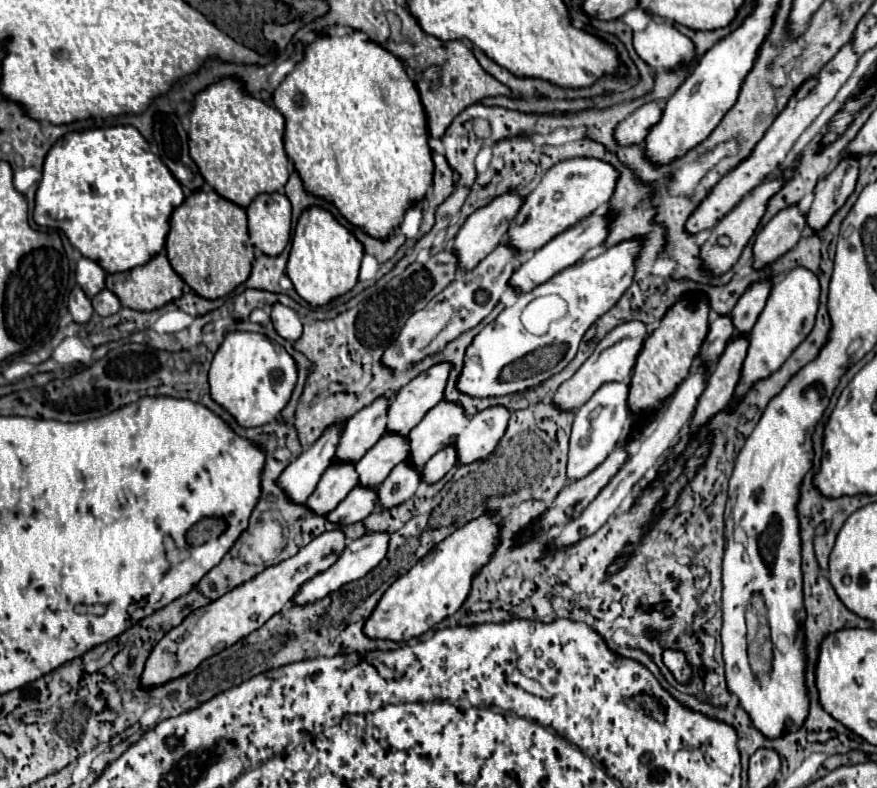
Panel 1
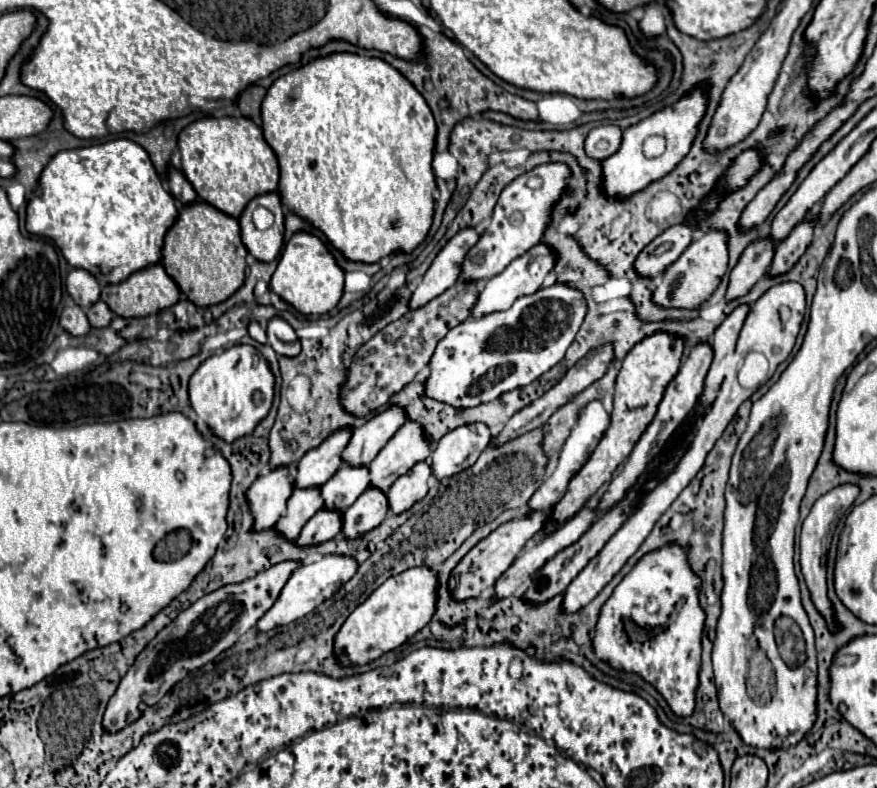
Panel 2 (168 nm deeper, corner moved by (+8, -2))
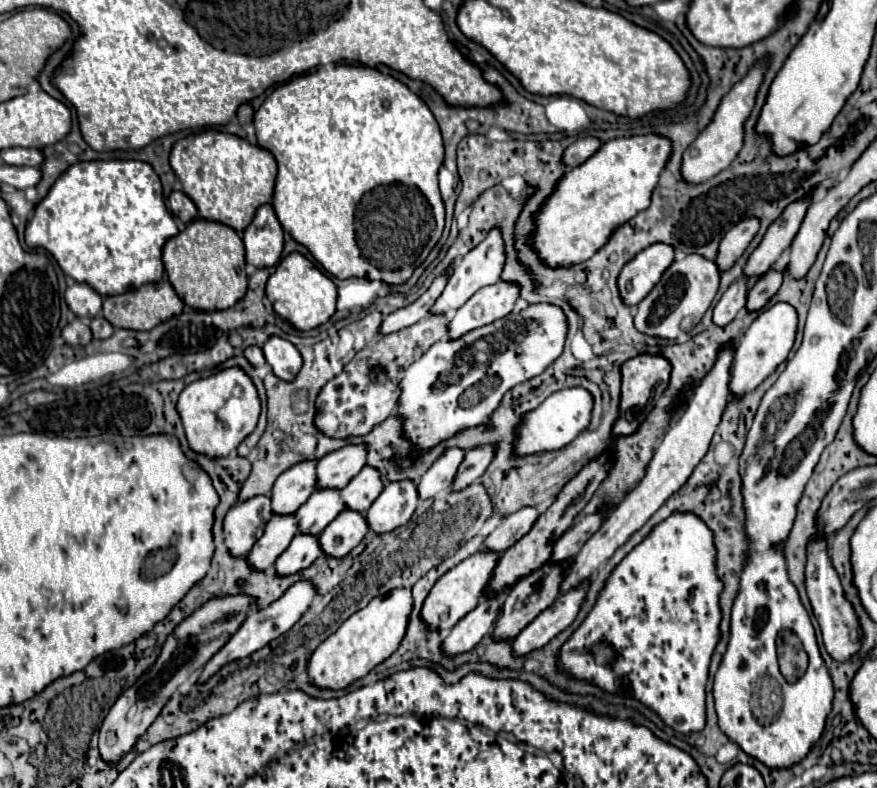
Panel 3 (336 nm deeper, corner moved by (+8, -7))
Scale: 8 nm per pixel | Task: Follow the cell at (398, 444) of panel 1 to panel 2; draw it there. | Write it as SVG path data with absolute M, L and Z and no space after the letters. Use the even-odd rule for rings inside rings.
M342 465L342 467L322 485L324 505L326 505L326 509L344 511L344 509L348 509L368 487L370 487L370 469L368 469L368 465L360 465L360 467Z

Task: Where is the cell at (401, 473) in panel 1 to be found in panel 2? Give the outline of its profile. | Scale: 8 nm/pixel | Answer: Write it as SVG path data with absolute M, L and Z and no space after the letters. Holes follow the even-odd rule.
M370 487L366 489L352 507L346 509L344 519L346 523L342 525L342 533L350 539L354 539L354 535L364 535L368 531L372 531L374 527L378 527L386 513L388 513L390 505L388 505L388 495L378 489L378 487Z

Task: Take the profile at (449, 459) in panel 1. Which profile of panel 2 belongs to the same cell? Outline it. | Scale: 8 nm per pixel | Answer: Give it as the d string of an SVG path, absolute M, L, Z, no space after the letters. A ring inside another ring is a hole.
M416 463L406 475L398 477L394 485L388 489L390 509L394 513L402 513L410 509L416 501L420 501L428 493L428 479L432 475L432 469L428 463Z

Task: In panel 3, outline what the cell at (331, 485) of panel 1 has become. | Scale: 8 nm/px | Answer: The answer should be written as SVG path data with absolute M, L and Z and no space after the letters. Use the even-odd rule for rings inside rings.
M272 516L266 524L264 534L256 540L246 562L250 568L264 572L274 566L274 560L288 548L290 540L296 536L298 524L294 524L294 516Z

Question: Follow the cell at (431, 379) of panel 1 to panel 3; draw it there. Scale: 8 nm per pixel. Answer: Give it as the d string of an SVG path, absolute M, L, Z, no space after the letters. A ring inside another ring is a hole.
M346 446L324 456L316 468L316 488L344 488L366 464L366 448Z

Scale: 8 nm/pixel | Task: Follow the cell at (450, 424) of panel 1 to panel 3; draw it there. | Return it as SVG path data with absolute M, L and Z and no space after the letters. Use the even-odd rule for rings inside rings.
M364 466L350 482L348 486L342 488L342 502L348 510L354 512L364 512L370 508L370 504L378 498L382 492L384 482L382 482L382 472L370 466Z

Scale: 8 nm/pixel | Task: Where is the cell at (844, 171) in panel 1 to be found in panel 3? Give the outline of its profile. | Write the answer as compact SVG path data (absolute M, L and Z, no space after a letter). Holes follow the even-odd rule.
M784 270L780 272L768 272L766 276L762 276L760 280L756 280L748 292L748 300L746 300L746 308L748 312L758 312L760 308L764 308L768 304L768 300L776 294L776 290L780 288L784 280Z

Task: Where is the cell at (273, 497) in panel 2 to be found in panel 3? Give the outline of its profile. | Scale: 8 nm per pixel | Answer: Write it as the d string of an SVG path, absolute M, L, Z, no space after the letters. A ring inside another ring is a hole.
M254 496L254 500L246 500L246 504L234 504L224 518L224 544L228 552L236 558L244 558L254 546L254 540L262 536L270 518L268 496Z

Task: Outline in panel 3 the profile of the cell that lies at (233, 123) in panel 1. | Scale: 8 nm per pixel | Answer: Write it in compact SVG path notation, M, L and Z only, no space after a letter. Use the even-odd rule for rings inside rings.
M200 132L174 144L170 166L184 194L196 204L204 220L220 222L242 232L254 218L258 206L268 204L274 192L276 160L268 150L250 146L244 138L224 132Z

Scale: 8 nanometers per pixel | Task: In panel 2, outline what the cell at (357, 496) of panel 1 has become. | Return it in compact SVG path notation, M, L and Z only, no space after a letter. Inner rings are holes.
M320 509L302 529L296 543L318 545L328 539L334 539L342 531L342 511Z

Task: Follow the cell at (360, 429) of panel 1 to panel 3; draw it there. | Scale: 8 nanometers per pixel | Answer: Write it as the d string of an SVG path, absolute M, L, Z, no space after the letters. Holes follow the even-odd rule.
M306 460L282 472L270 490L270 504L274 514L294 514L308 496L316 490L314 488L314 468L316 462Z

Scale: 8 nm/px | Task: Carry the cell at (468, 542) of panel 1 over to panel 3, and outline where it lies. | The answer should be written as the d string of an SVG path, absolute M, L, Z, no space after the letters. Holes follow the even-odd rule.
M406 588L394 590L388 596L374 598L366 608L352 614L334 634L330 634L308 660L308 678L318 688L342 690L358 678L366 676L374 666L384 662L400 644L406 632L406 620L412 608L412 592Z

